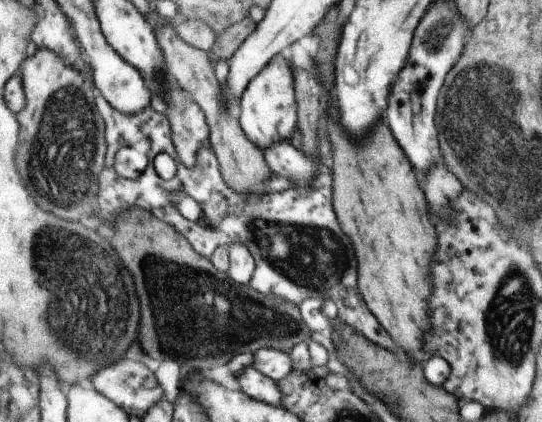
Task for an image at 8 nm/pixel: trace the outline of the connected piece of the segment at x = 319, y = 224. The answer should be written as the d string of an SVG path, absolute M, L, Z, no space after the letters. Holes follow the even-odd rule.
M95 89L96 107L104 117L106 125L107 155L106 167L100 175L100 189L97 199L96 213L103 225L115 228L116 217L132 207L140 207L156 215L160 221L172 225L178 233L182 233L194 251L202 257L212 258L218 247L231 247L234 243L248 245L256 261L256 272L251 287L268 297L278 297L290 303L300 305L308 297L328 295L338 307L338 321L350 325L356 333L368 337L372 343L386 349L400 351L390 333L382 327L376 315L369 309L358 285L358 259L352 247L350 237L342 231L338 217L334 213L333 183L334 177L329 169L322 172L316 185L306 189L306 193L298 189L284 192L250 193L242 195L234 191L224 179L220 170L221 162L217 159L212 146L204 145L198 153L196 167L186 167L173 141L170 119L166 114L156 113L152 107L146 107L138 113L122 113ZM144 139L150 144L150 165L144 174L137 179L124 179L114 169L116 153L122 147L133 146ZM160 153L169 154L177 163L177 172L169 181L164 181L156 169L154 159ZM174 191L184 191L200 203L203 215L208 219L206 225L200 226L189 221L178 211L172 201Z

